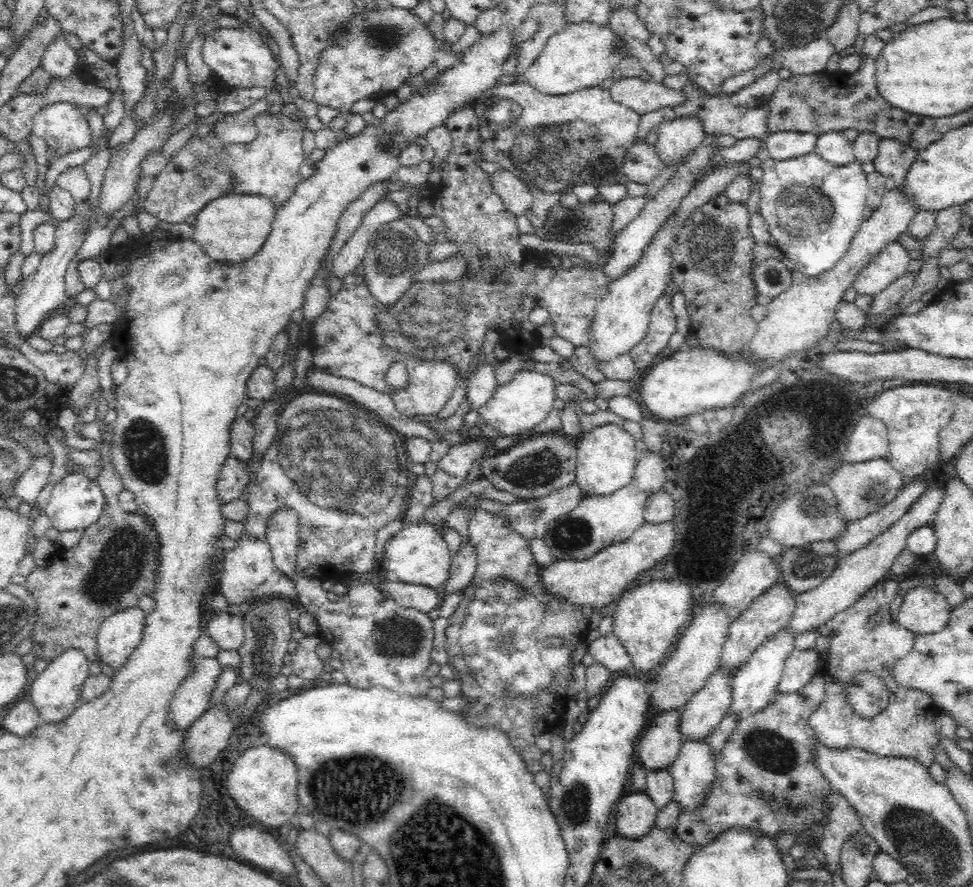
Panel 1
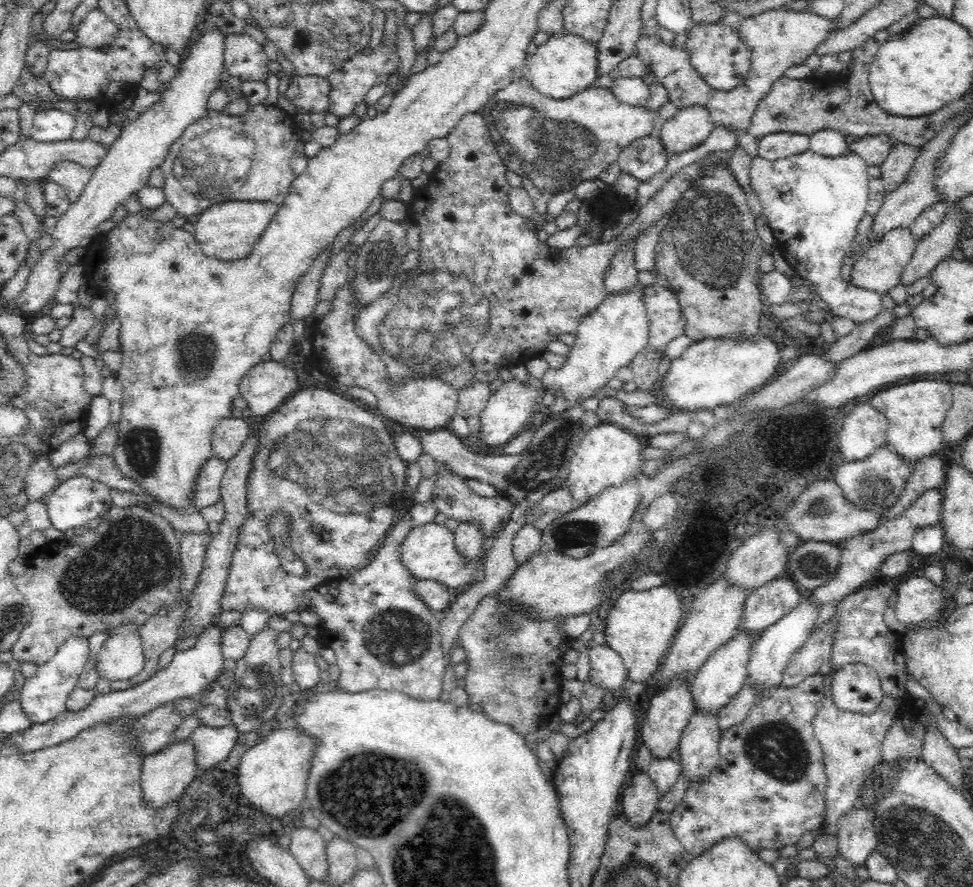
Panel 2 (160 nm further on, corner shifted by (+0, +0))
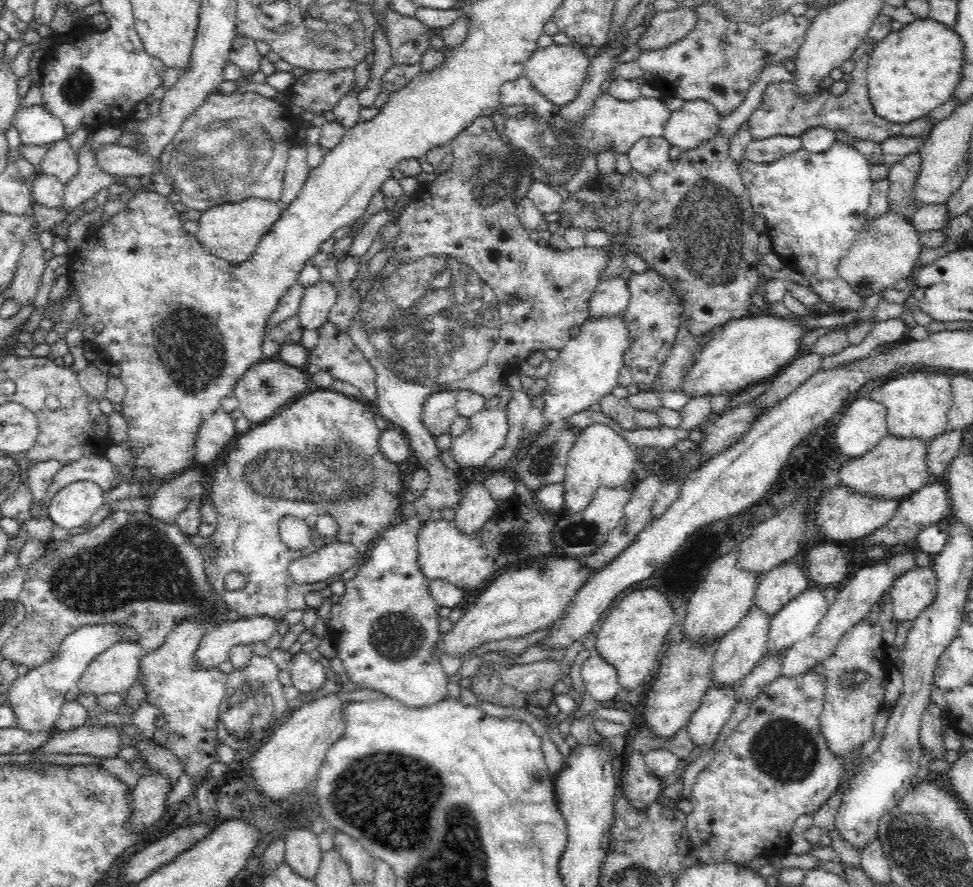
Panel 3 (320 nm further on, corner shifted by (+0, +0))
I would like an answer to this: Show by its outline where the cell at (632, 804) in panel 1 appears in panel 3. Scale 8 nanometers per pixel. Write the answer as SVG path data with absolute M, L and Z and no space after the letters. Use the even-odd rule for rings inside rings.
M636 749L625 753L625 762L626 797L634 809L646 810L661 794L661 781L648 769L644 754Z

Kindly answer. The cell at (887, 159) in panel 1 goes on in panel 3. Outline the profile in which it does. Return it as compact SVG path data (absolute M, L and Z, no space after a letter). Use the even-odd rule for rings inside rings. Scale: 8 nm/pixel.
M912 153L892 164L887 176L890 181L889 210L905 218L911 225L913 214L918 207L913 192L920 171L921 156Z

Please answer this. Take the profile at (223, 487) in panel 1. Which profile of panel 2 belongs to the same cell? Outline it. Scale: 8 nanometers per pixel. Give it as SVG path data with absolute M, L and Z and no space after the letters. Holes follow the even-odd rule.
M212 457L204 462L204 466L200 468L200 473L197 474L196 482L194 482L190 508L195 508L196 511L202 510L219 501L219 487L224 470L226 470L226 461L222 461L222 459Z

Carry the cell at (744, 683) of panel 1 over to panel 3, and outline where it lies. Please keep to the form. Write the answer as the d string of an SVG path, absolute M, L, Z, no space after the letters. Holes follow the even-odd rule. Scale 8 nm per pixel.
M811 586L774 614L767 632L766 653L785 651L814 632L829 607L823 591Z

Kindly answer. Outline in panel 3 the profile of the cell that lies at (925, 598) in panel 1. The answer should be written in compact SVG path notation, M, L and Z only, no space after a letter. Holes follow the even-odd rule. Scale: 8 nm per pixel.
M914 566L906 570L888 590L886 600L892 603L893 618L912 622L937 594L937 577L932 567Z

